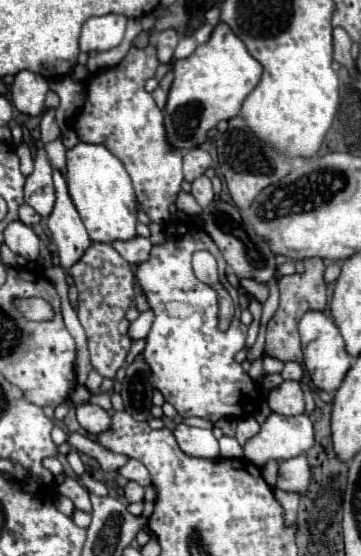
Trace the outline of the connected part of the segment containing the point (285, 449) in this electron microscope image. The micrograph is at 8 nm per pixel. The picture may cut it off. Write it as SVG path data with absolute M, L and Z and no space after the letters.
M272 413L262 429L244 445L244 457L262 467L270 459L292 459L306 453L314 445L314 427L308 415L286 417Z

